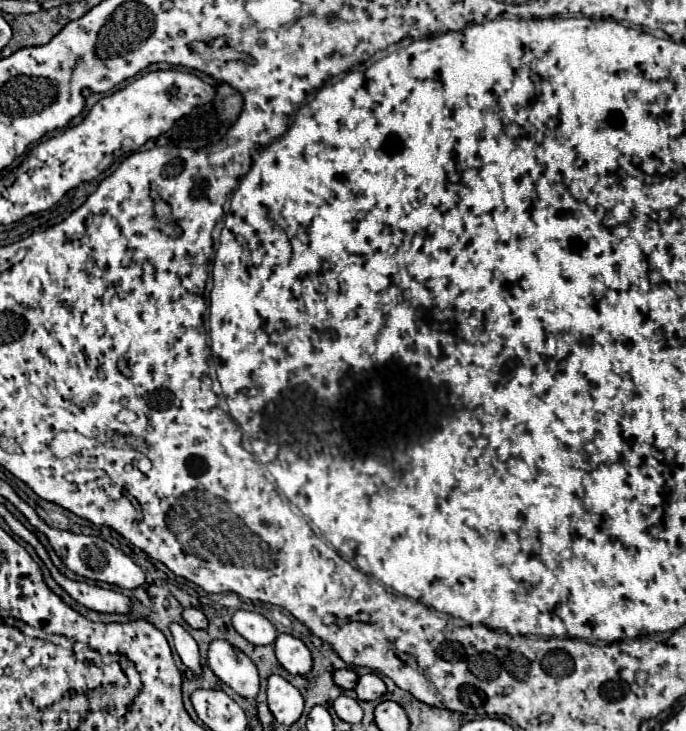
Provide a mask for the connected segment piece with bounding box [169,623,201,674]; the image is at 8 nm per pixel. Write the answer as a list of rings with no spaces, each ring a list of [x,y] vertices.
[[[171,623],[169,628],[174,639],[175,650],[177,650],[181,662],[183,662],[189,670],[193,670],[193,672],[199,674],[201,666],[199,666],[199,650],[197,650],[197,642],[193,640],[191,634],[189,634],[183,626],[177,623]]]

